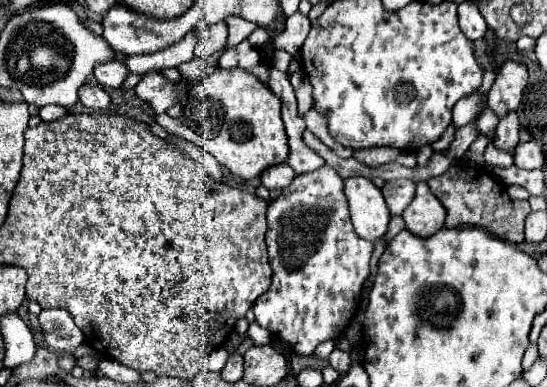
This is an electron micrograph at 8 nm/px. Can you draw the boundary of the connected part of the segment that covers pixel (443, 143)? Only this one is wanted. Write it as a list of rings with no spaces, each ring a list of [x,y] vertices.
[[[449,126],[449,128],[445,130],[445,134],[443,134],[437,142],[433,142],[433,144],[431,144],[431,146],[433,146],[433,150],[435,150],[435,152],[441,152],[441,154],[443,154],[445,150],[449,150],[449,144],[453,142],[453,134],[455,134],[455,128],[453,128],[453,126]]]

